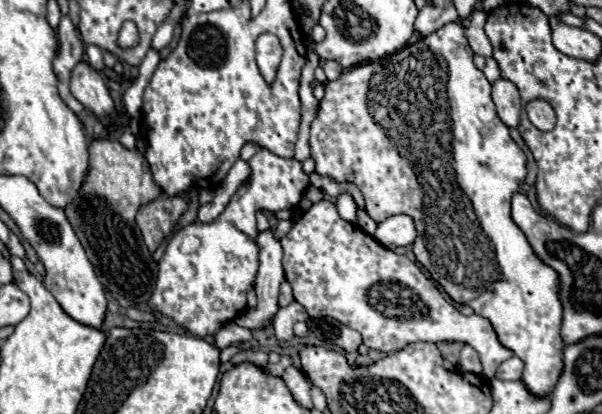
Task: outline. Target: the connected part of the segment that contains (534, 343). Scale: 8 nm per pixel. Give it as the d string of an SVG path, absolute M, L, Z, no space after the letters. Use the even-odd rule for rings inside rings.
M452 21L422 41L438 59L444 61L446 83L444 65L440 65L432 53L416 49L416 43L372 63L370 71L364 67L368 84L364 84L364 77L354 77L354 68L350 73L349 70L343 71L338 79L326 83L326 95L318 105L310 135L316 173L330 177L336 183L354 183L364 195L366 213L376 223L400 213L410 215L418 229L414 241L416 259L456 303L470 305L474 313L492 323L498 341L524 361L522 381L526 389L534 397L546 397L552 393L564 369L564 341L560 335L562 303L558 273L534 253L526 235L510 217L510 199L528 173L526 155L512 141L508 127L496 115L490 97L490 83L472 63L474 53L464 37L464 27L458 21ZM424 81L434 81L440 89L424 89ZM442 89L446 91L446 99L438 99L436 103L432 101L432 95L426 95L430 101L424 101L424 93L438 95Z

